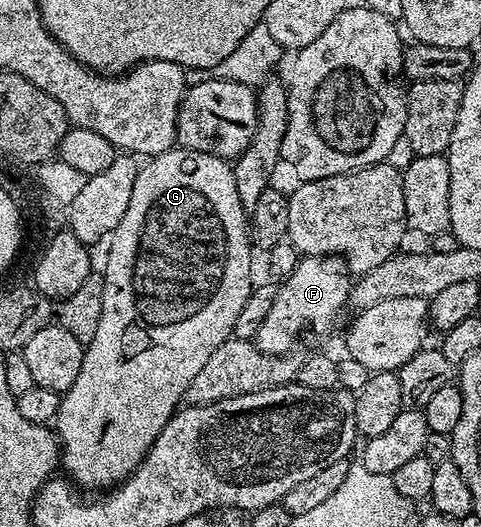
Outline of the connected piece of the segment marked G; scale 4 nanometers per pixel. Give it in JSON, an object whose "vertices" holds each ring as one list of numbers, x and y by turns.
{"vertices":[[181,147,169,149,159,157,149,158,139,168,136,187,132,187,132,199,128,199,128,211,124,211,124,219,120,219,120,223,110,234,108,244,110,244,110,250,106,253,106,269,104,268,102,273,104,311,100,311,100,323,96,326,96,335,92,335,90,342,84,346,86,354,80,363,80,375,76,375,76,383,72,383,69,391,62,394,56,422,61,468,66,468,65,476,75,486,86,491,106,491,119,485,145,459,156,435,164,431,170,418,183,404,188,383,192,383,200,367,208,363,208,355,212,355,212,351,216,351,216,347,220,347,225,341,231,340,236,318,244,308,244,303,248,303,252,292,252,284,250,285,252,242,248,234,248,213,242,208,240,195,236,195,233,168,223,158]]}

